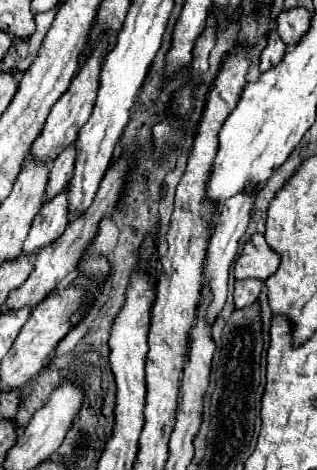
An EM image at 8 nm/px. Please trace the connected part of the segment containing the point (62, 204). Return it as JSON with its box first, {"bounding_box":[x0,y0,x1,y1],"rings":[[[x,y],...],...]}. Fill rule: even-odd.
{"bounding_box":[23,190,67,254],"rings":[[[63,190],[51,202],[45,202],[41,212],[35,216],[29,236],[23,244],[23,254],[35,254],[37,250],[49,246],[67,228],[67,190]]]}

